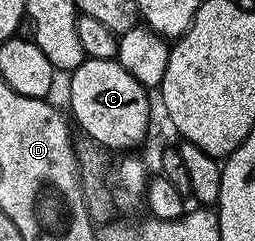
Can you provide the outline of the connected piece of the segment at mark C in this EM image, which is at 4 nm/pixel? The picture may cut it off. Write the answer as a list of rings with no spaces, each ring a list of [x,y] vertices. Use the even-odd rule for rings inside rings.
[[[87,60],[75,70],[69,73],[68,80],[70,80],[70,112],[73,123],[78,124],[95,140],[98,144],[103,144],[106,148],[130,148],[126,150],[134,150],[134,147],[141,142],[146,136],[146,131],[150,128],[150,96],[151,93],[140,82],[136,82],[136,78],[132,78],[132,74],[128,74],[128,70],[124,70],[124,66],[120,66],[117,60]]]

